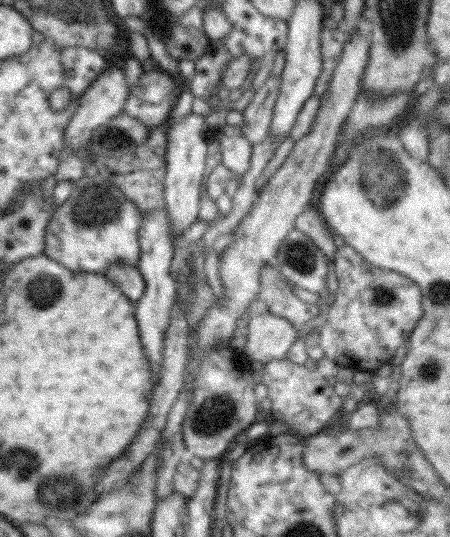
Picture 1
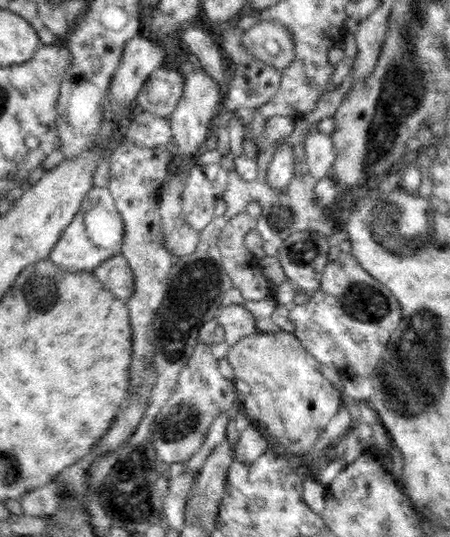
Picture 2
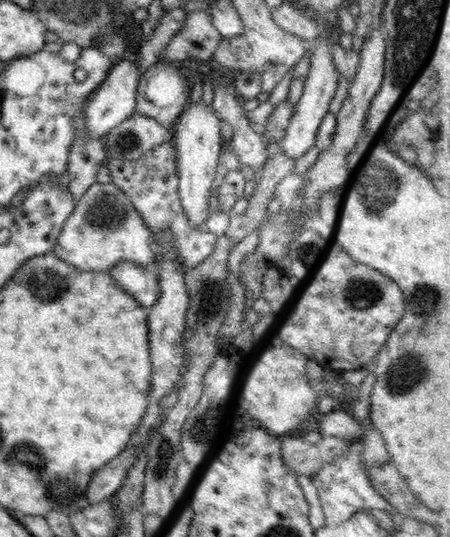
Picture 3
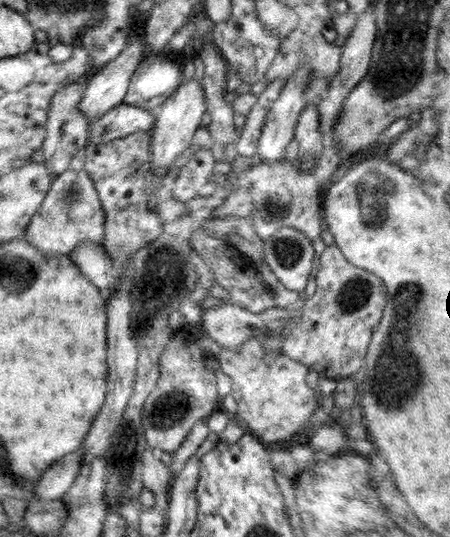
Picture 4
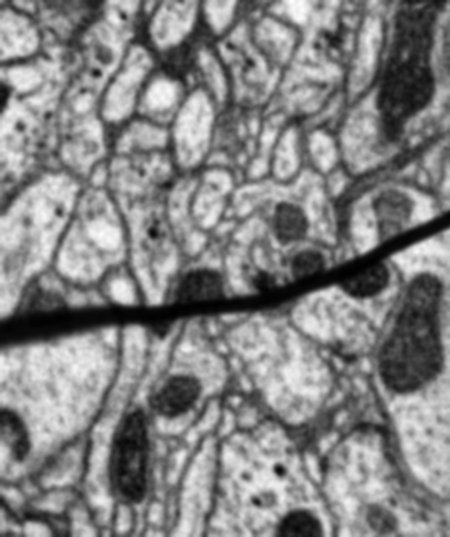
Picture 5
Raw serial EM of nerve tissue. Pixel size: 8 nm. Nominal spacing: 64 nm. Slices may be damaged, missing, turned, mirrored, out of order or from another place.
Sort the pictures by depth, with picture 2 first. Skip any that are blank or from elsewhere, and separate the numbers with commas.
2, 5, 4, 3, 1

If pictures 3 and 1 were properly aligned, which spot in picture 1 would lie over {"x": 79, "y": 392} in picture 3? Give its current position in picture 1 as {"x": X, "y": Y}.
{"x": 75, "y": 396}

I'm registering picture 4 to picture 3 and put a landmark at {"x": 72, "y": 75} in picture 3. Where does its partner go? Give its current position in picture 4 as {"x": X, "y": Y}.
{"x": 59, "y": 75}

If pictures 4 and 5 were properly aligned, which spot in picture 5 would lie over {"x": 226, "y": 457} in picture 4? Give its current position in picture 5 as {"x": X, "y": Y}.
{"x": 246, "y": 444}

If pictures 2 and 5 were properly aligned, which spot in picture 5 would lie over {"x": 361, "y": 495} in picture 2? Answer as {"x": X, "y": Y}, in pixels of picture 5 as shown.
{"x": 359, "y": 468}

